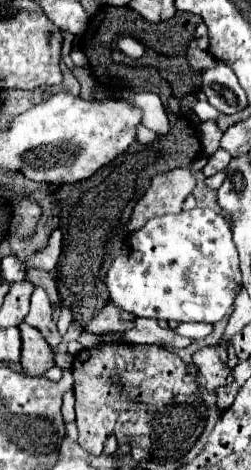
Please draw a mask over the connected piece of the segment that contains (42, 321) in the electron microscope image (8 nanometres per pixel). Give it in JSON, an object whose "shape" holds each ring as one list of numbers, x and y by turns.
{"shape":[[34,288,32,298,30,298,30,312,24,318,24,322,38,328,52,348,56,348,60,344,62,336,56,330,56,322,52,320,52,306,50,306,50,300,48,300,44,288]]}

